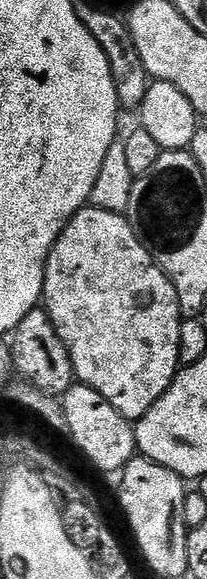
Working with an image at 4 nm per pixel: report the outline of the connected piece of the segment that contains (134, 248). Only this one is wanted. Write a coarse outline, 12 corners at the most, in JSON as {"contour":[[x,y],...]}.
{"contour":[[81,207],[42,296],[75,378],[129,421],[182,367],[180,294]]}

